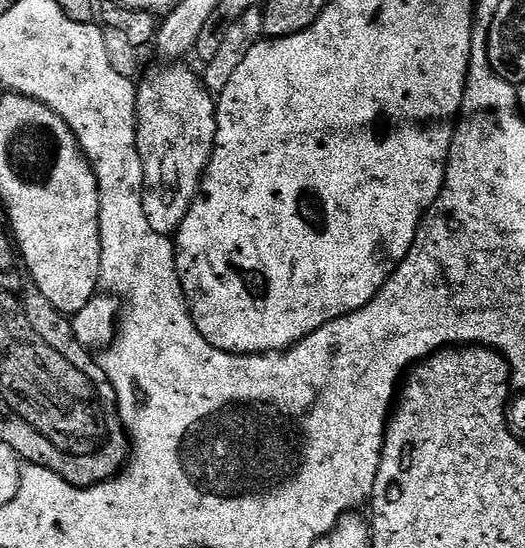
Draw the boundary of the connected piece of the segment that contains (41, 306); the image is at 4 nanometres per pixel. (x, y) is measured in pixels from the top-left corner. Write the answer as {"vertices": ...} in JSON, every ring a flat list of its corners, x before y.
{"vertices":[[43,295,28,300,26,310,28,310,28,318,34,326,32,330,48,346,54,346,58,352,62,352,80,372,84,372,94,382,94,386,96,386,96,390,102,398,102,406,104,406,104,420,106,420,106,428,108,428,108,436,110,436,108,446,104,446,104,450,98,456,90,456,90,458,76,456,74,466,66,466,66,470,74,470,74,474,65,474,62,479,65,482,71,482,74,486,95,486,101,482,106,482,110,478,118,477,130,457,131,443,128,441,128,431,122,425,122,420,118,416,118,399,114,396,114,389,106,378,106,373,102,371,101,365,96,361,96,358,90,355,93,353,87,347,81,346,76,340,71,319,67,315,61,314,56,308,52,308,52,304,48,304,48,300,44,300]]}

